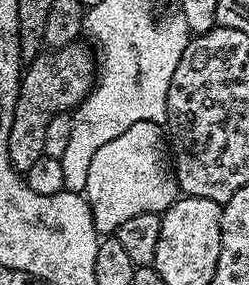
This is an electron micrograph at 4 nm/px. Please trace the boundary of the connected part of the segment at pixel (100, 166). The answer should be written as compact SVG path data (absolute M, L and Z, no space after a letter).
M155 121L135 123L135 127L127 127L123 135L111 139L111 143L99 147L99 151L95 151L95 156L91 159L91 168L87 171L87 187L83 196L89 202L95 227L101 235L116 234L117 229L123 227L123 223L127 223L127 219L132 219L134 215L162 214L168 211L177 201L179 186L166 130Z

